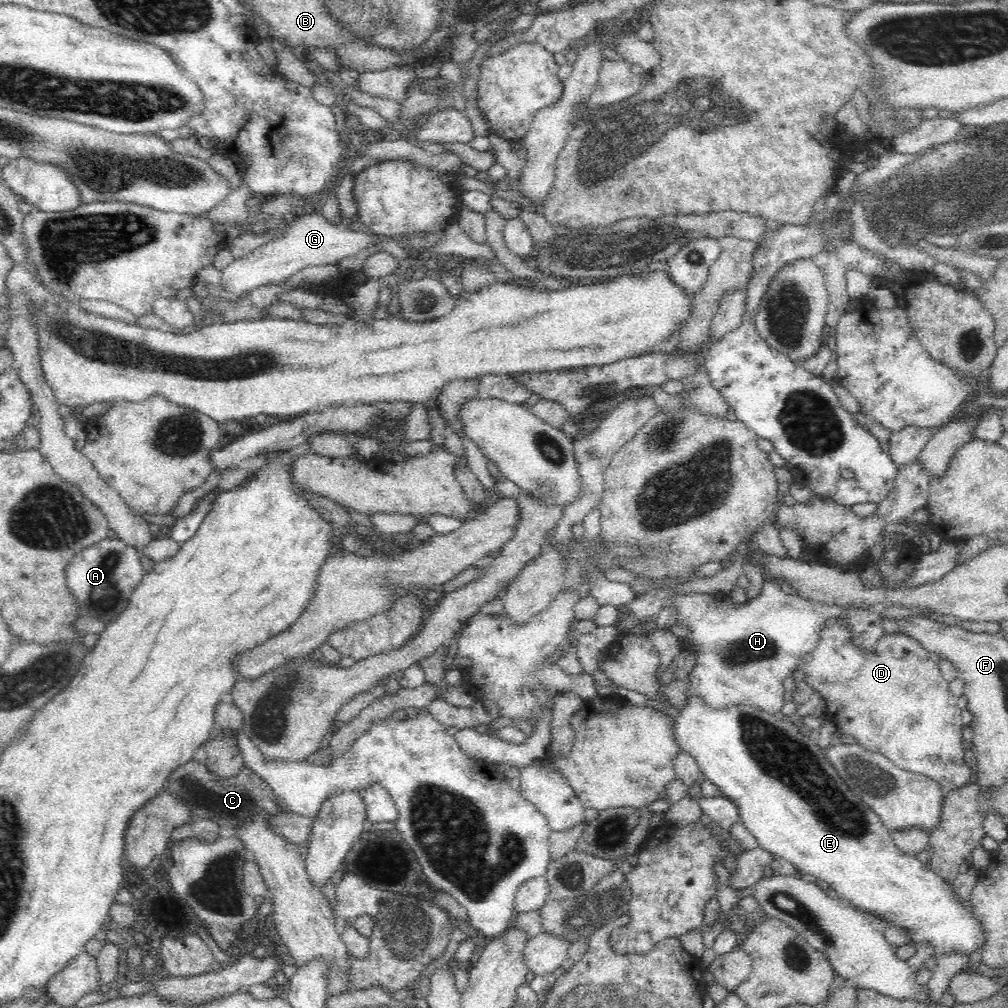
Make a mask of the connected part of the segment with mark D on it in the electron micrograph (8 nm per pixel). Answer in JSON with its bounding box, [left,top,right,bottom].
[799,617,974,792]

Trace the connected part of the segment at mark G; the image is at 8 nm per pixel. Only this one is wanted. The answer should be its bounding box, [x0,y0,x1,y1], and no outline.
[220,213,380,295]

